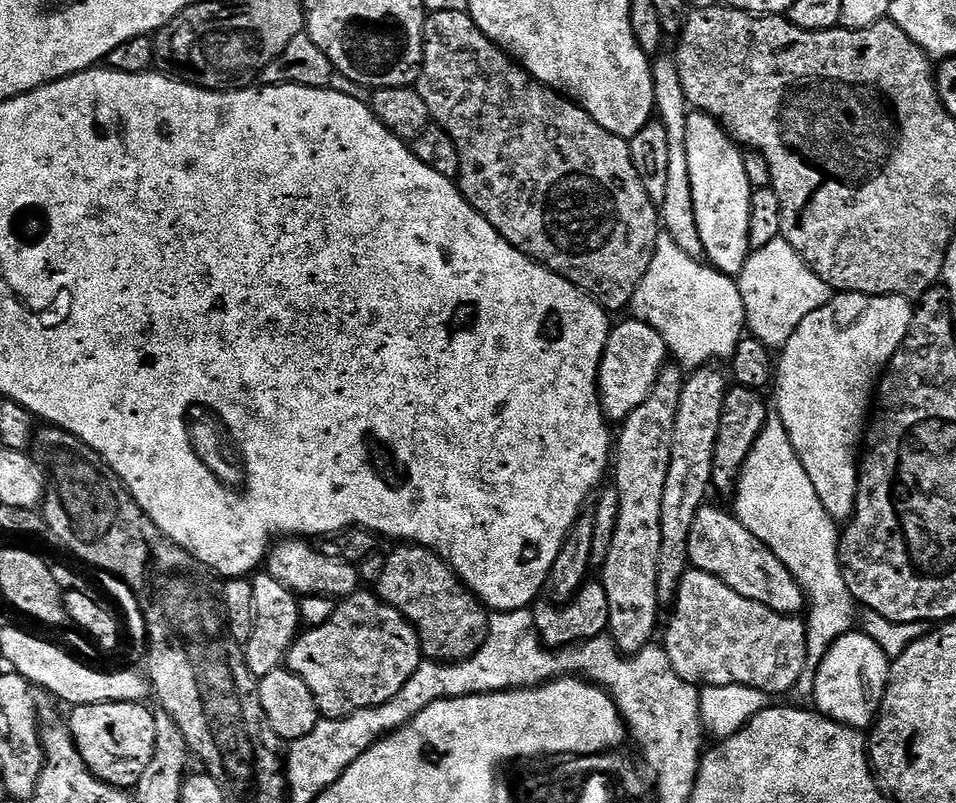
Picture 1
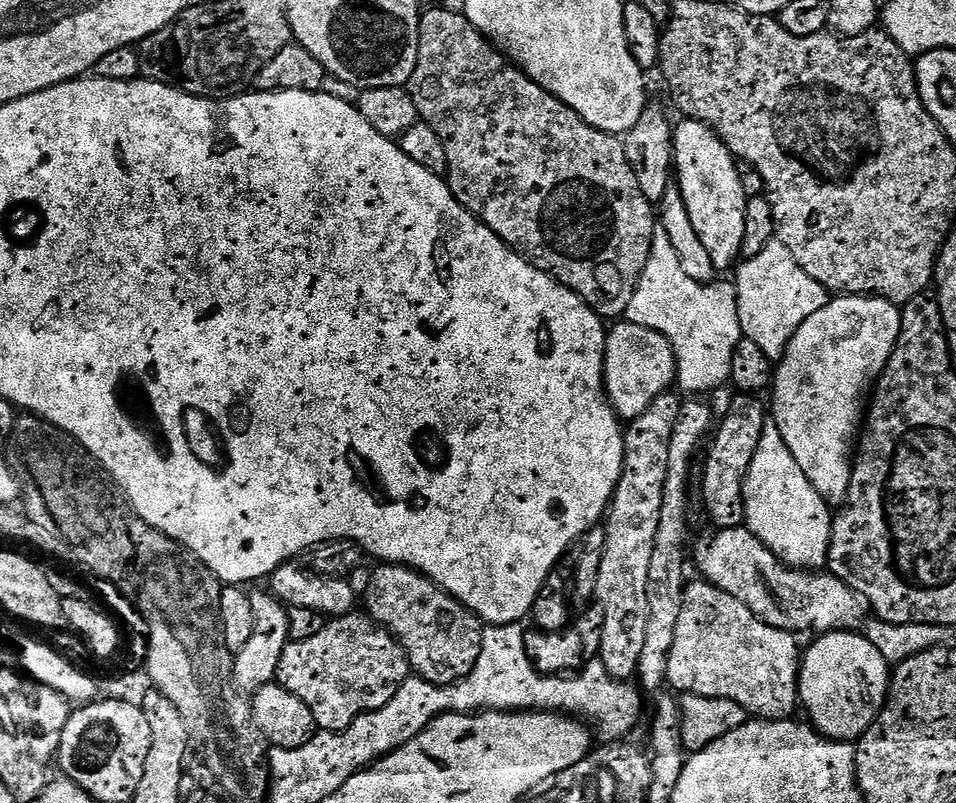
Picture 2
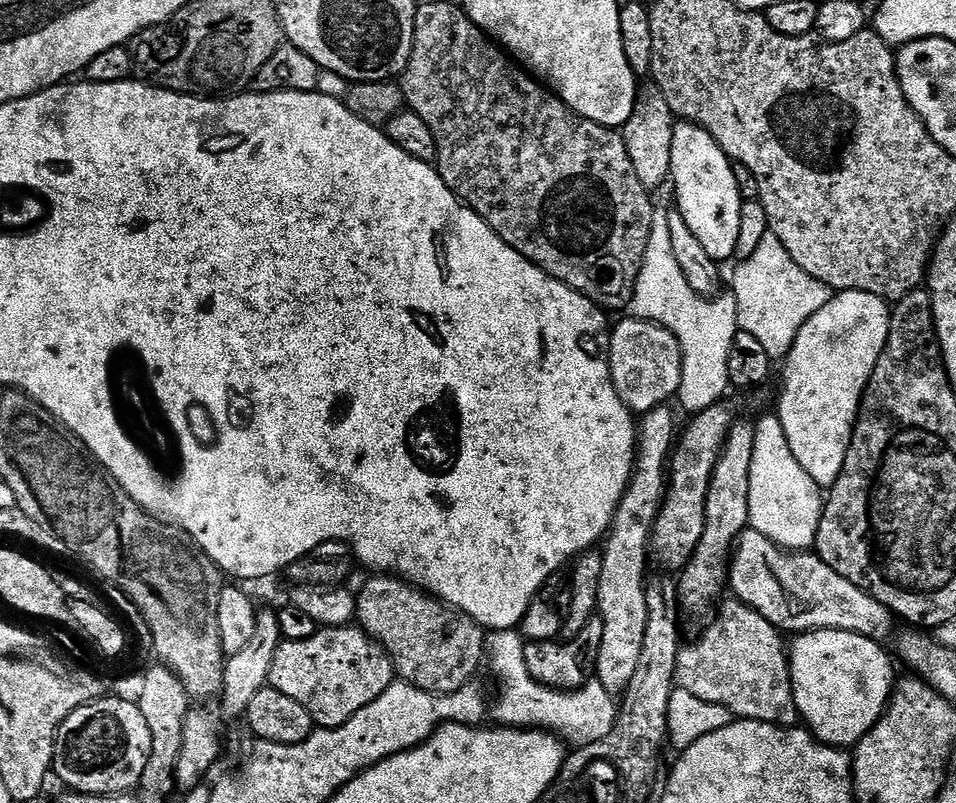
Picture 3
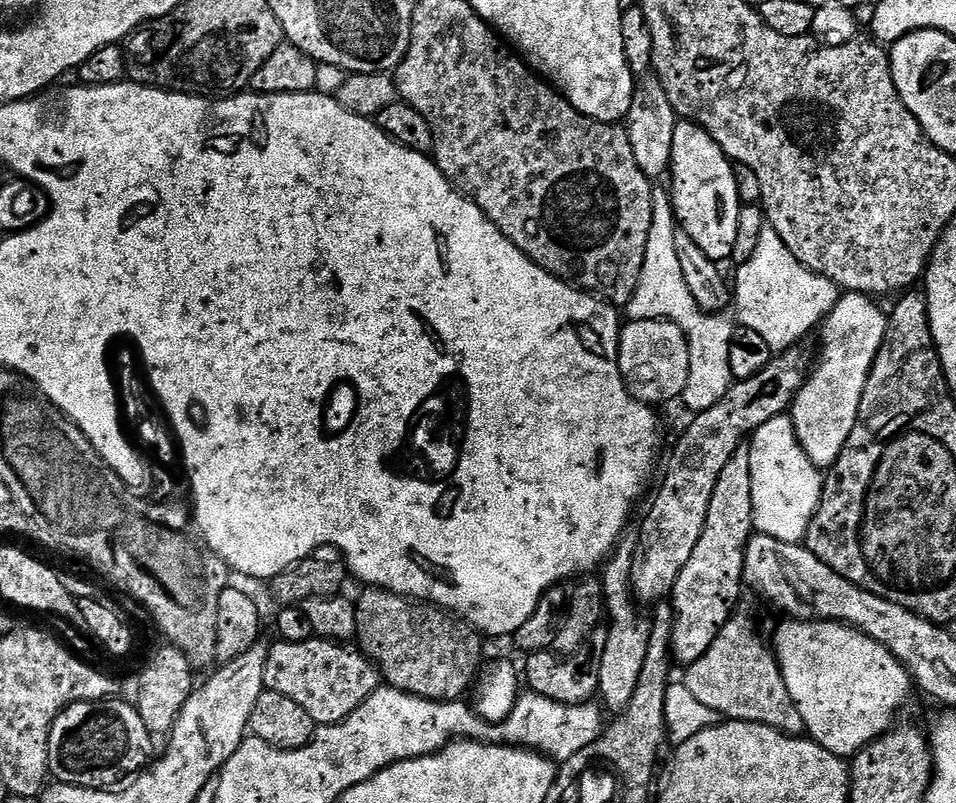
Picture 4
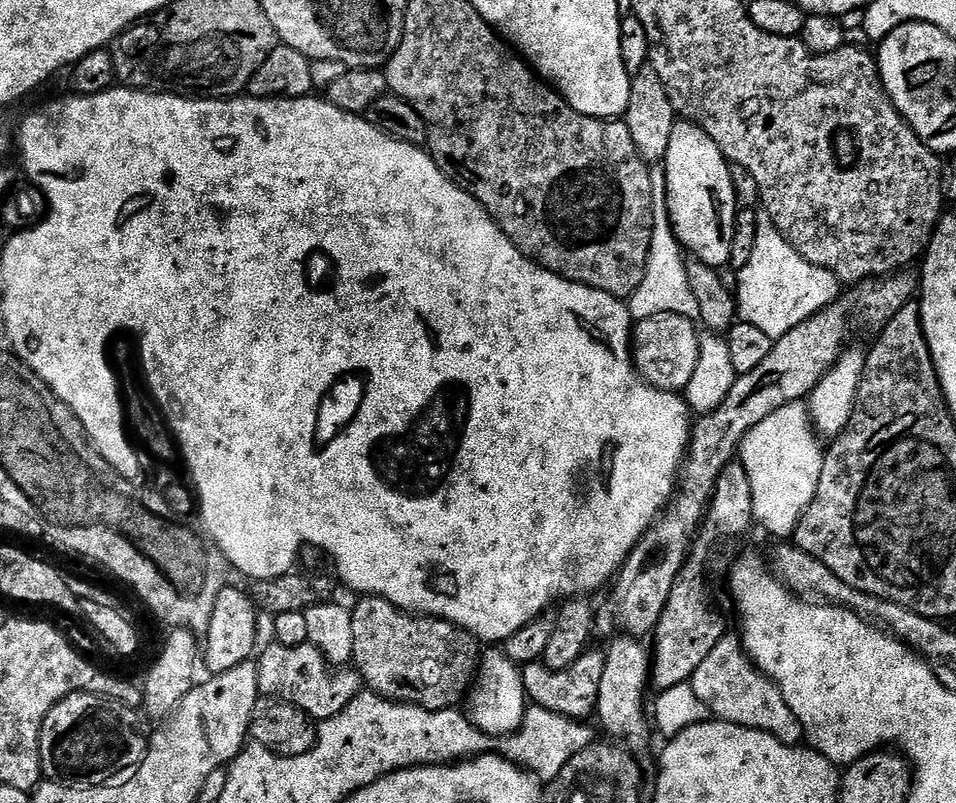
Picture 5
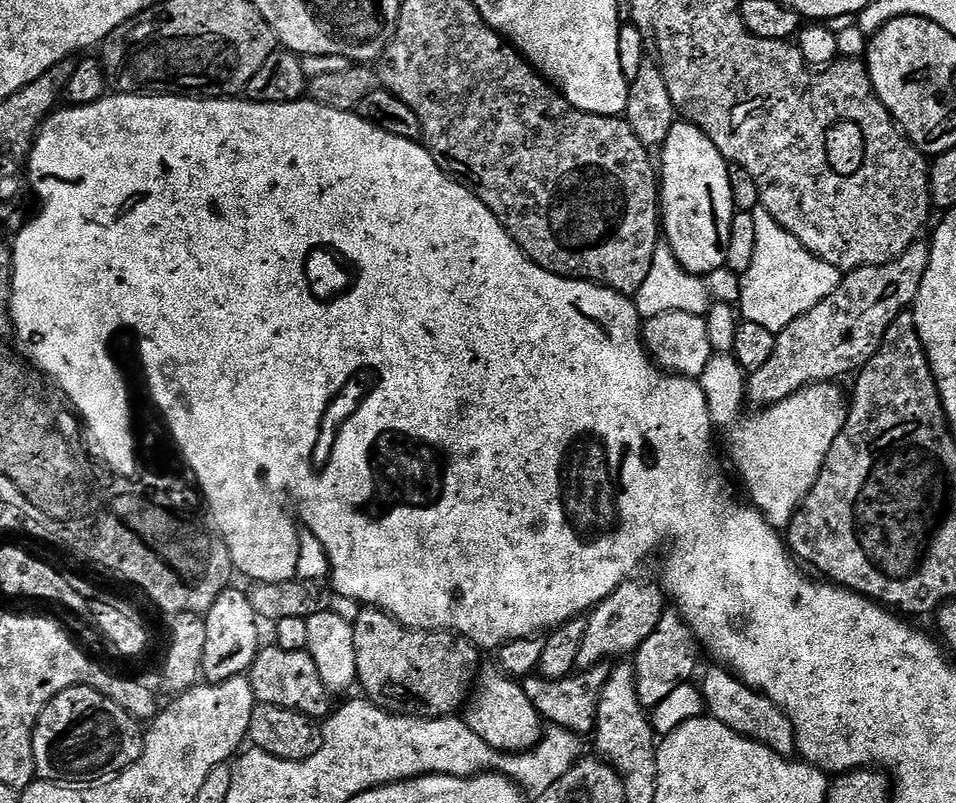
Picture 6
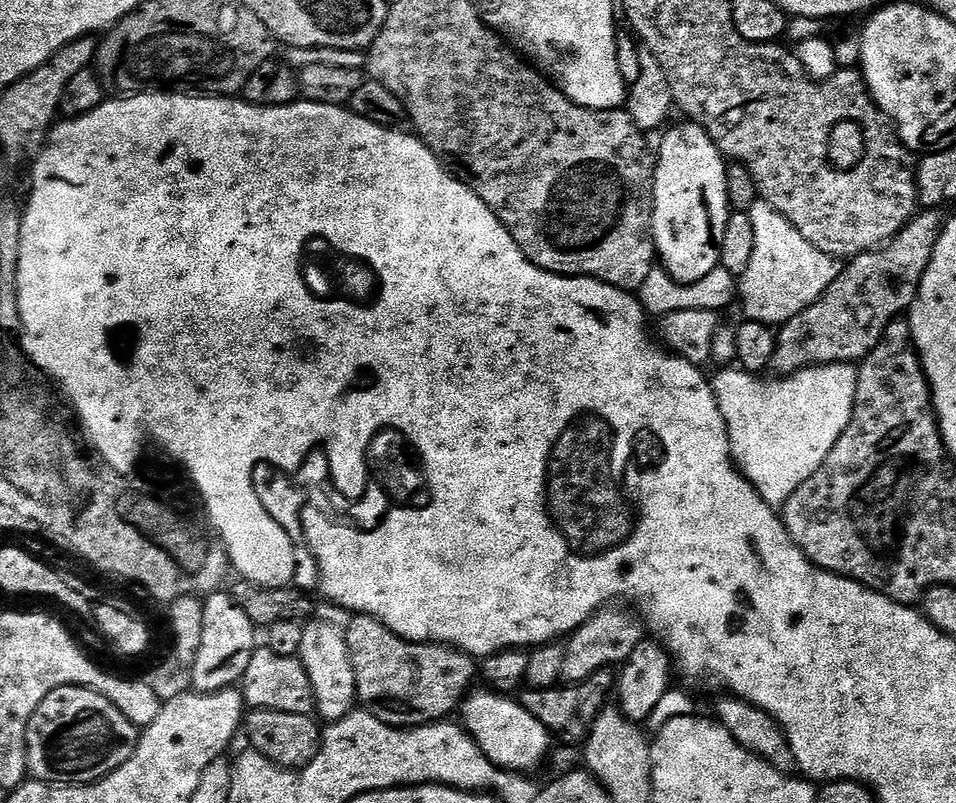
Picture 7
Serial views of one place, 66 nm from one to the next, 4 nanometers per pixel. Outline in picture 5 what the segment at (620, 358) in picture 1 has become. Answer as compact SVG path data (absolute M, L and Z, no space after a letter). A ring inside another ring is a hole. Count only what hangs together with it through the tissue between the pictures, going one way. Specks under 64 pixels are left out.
M662 313L654 314L652 318L635 321L632 329L632 363L640 379L664 392L683 393L687 389L690 378L694 378L694 366L698 366L701 333L696 333L697 325L689 317L682 314Z

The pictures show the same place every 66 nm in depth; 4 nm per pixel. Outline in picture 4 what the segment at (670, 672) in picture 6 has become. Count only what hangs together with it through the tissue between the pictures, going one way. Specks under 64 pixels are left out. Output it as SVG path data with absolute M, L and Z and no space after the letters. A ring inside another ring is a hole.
M742 446L734 458L726 462L714 485L710 510L706 510L706 526L702 526L702 538L698 538L698 546L694 546L686 566L682 566L678 582L674 582L670 603L673 614L672 655L677 665L698 662L698 658L714 646L714 638L718 638L722 626L732 619L732 607L740 600L740 588L745 587L744 559L754 535L753 514L750 454L748 448Z

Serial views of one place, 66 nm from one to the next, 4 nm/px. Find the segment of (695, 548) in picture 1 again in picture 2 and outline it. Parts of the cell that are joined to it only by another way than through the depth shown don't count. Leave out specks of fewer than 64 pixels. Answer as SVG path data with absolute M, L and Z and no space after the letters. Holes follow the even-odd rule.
M747 527L721 528L711 540L704 536L696 544L696 568L701 577L726 594L737 596L751 612L770 626L793 634L856 630L865 623L866 605L859 594L837 576L824 570L788 567L748 531Z

